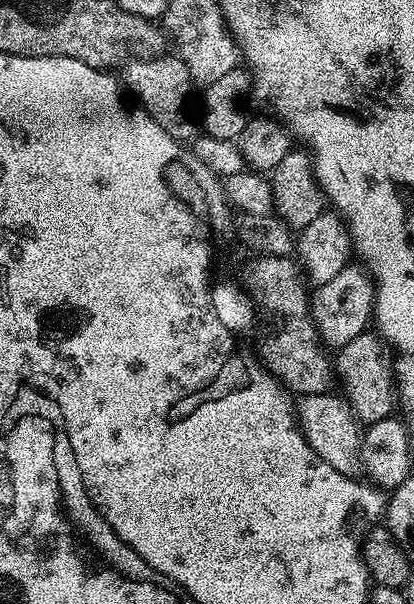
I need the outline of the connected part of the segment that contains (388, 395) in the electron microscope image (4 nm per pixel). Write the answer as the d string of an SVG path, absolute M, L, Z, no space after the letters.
M372 331L360 333L358 339L350 339L350 343L335 350L335 380L344 388L342 396L352 408L357 422L363 423L365 426L393 416L394 410L397 408L398 394L394 380L394 365L389 357L390 353L385 342Z

